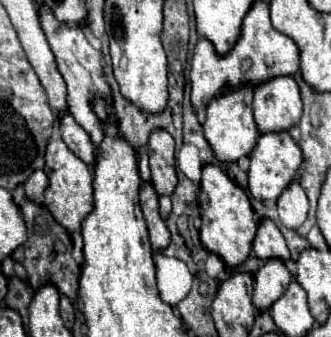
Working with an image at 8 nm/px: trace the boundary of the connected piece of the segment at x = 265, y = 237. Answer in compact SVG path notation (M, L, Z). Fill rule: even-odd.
M262 220L258 224L258 232L254 238L254 254L262 262L266 262L270 258L278 258L278 260L286 262L290 258L284 236L280 234L280 230L276 228L276 224L272 220Z

